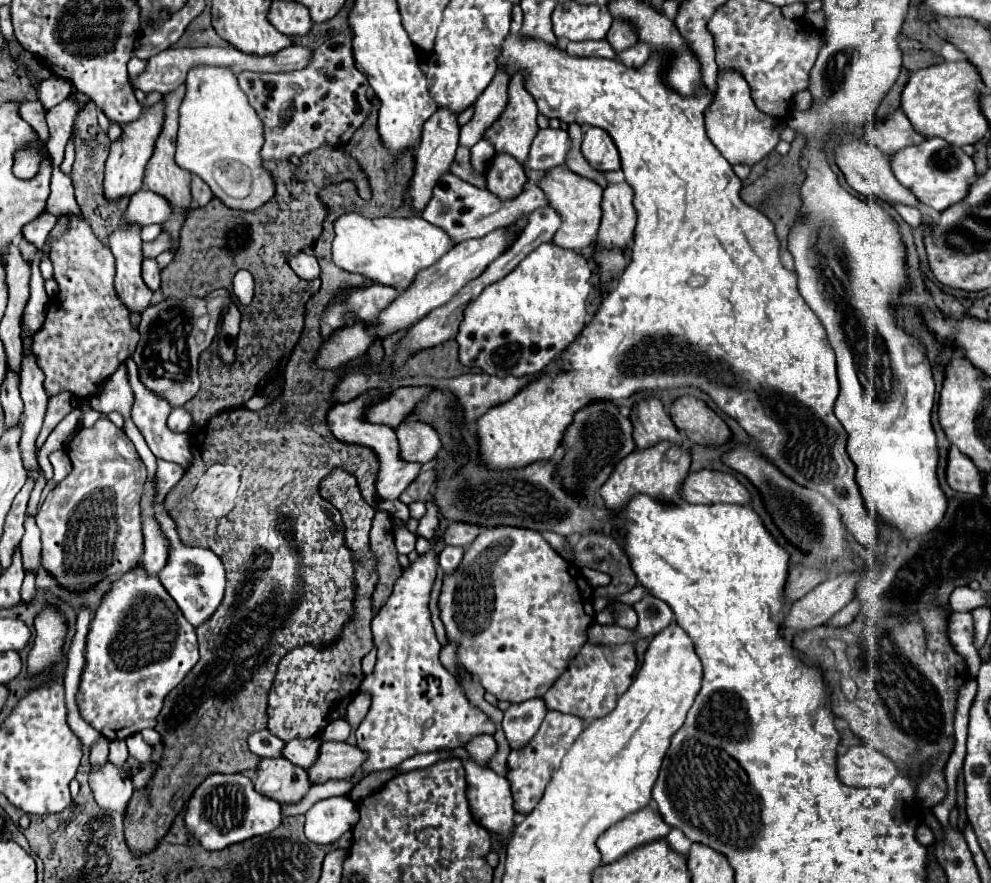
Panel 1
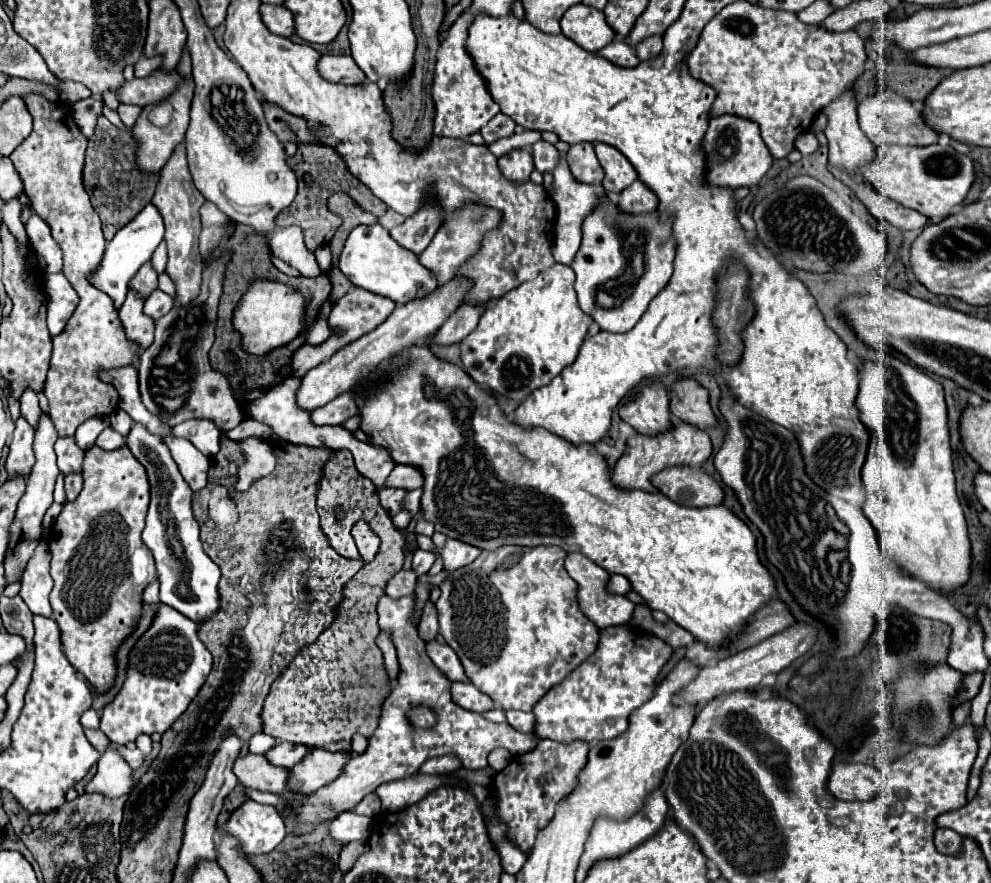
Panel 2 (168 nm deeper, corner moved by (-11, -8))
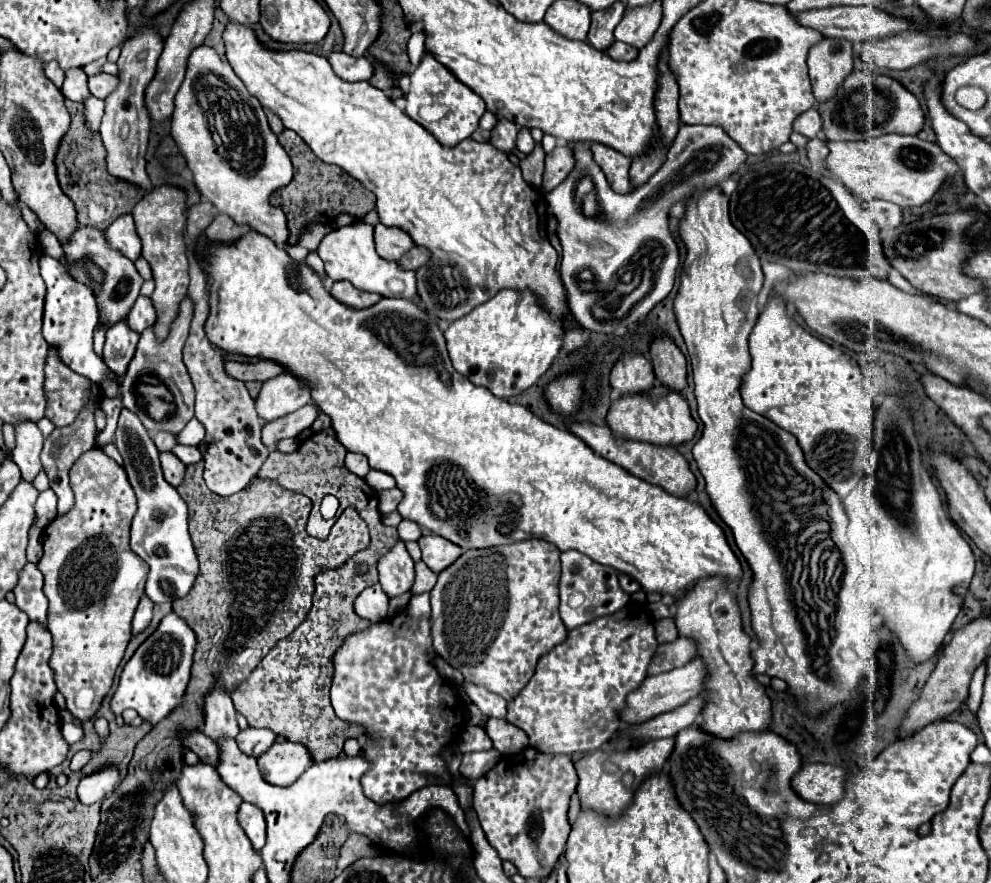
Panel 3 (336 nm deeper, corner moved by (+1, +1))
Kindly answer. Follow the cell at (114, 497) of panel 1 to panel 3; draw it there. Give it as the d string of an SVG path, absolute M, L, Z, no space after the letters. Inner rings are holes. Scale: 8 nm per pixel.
M100 448L84 452L70 470L70 484L74 492L72 512L56 516L44 528L44 554L38 562L38 570L44 574L44 594L50 602L48 630L54 638L52 670L56 686L66 698L66 708L82 724L94 718L102 698L112 686L114 672L124 656L124 650L132 638L132 616L144 596L144 580L148 564L130 550L130 522L136 514L136 496L128 482L124 466L116 464Z

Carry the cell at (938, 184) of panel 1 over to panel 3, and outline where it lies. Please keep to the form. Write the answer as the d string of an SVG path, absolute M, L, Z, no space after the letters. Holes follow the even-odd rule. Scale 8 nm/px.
M884 134L878 138L862 142L830 142L822 138L830 148L826 158L828 170L854 194L860 194L862 200L888 200L902 208L916 208L930 202L940 186L946 180L944 162L954 162L948 154L936 144L920 140L918 136L904 134Z

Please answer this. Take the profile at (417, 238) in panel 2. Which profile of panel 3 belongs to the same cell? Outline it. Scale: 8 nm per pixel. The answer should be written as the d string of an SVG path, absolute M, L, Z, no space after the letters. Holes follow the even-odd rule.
M380 222L374 226L374 242L378 254L386 260L398 260L414 246L412 238L406 232L400 232L398 228L388 228Z

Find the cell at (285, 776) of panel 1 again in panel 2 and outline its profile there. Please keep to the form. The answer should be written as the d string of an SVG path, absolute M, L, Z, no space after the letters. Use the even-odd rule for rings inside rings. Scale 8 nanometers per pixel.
M244 755L232 765L232 773L244 787L268 793L282 793L286 789L288 769L268 765L264 755Z

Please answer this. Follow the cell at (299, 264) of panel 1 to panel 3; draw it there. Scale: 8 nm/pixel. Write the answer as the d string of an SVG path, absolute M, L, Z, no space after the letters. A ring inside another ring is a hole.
M206 44L194 48L194 52L188 58L186 78L176 94L176 110L172 114L170 136L180 148L180 154L184 156L186 166L192 172L194 184L202 200L214 204L214 208L220 214L228 214L236 224L240 226L246 224L258 234L268 236L276 246L288 244L288 236L290 236L288 220L284 212L280 208L270 206L268 200L280 186L286 186L292 180L290 158L286 150L280 146L276 134L272 134L260 102L252 94L248 94L244 82L234 74L232 66L224 62L216 54L216 50Z

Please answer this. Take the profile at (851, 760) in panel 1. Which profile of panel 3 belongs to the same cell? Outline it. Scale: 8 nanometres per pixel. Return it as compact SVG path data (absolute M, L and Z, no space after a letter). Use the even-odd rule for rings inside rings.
M808 764L792 778L796 794L814 804L834 804L844 798L846 770L832 764Z

